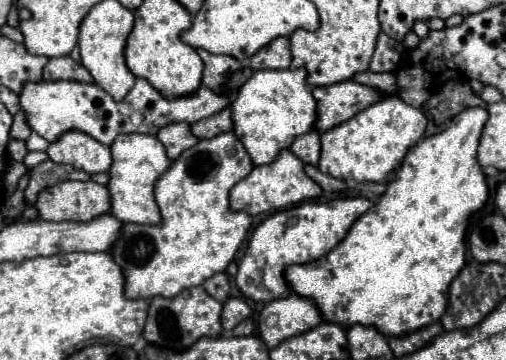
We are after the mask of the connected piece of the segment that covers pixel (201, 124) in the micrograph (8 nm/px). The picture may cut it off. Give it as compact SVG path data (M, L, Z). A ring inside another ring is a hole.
M230 108L210 116L210 118L204 118L204 120L198 120L194 122L192 126L192 134L196 138L212 138L212 136L218 136L220 132L230 132L232 130L232 118L230 118Z

